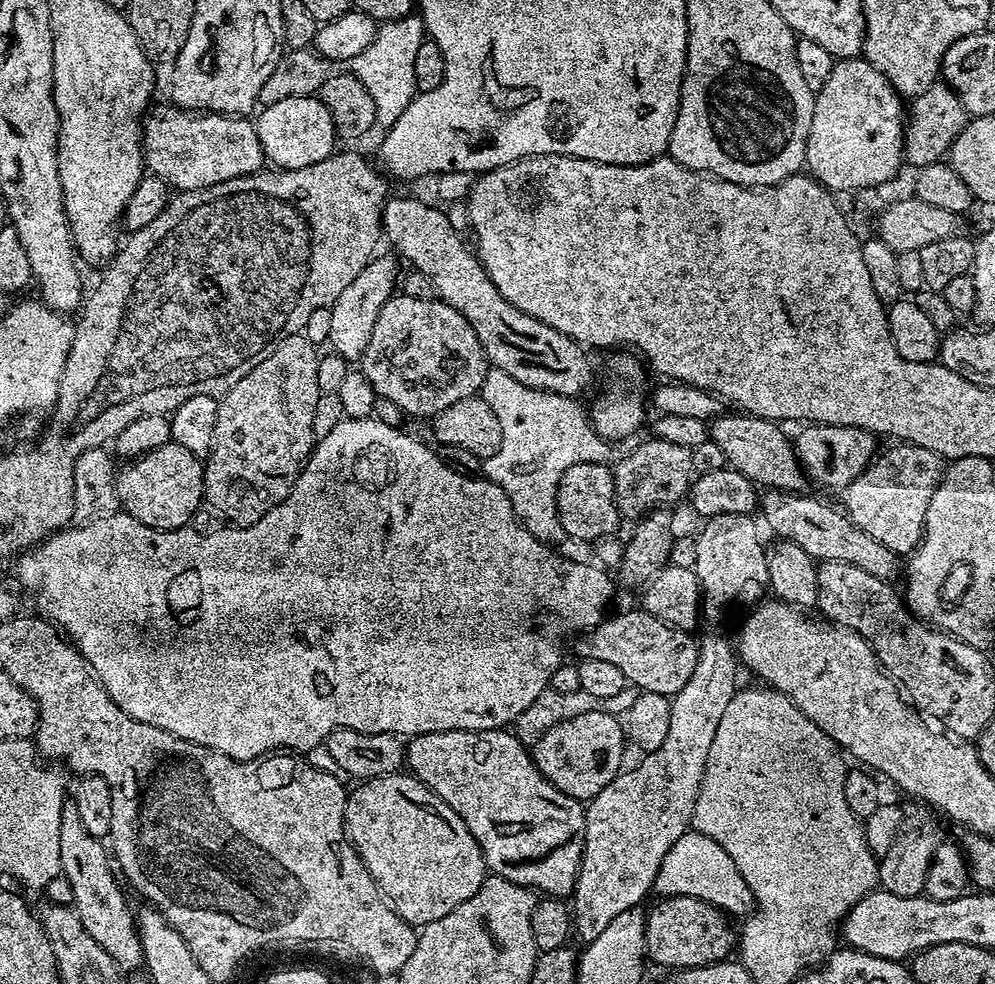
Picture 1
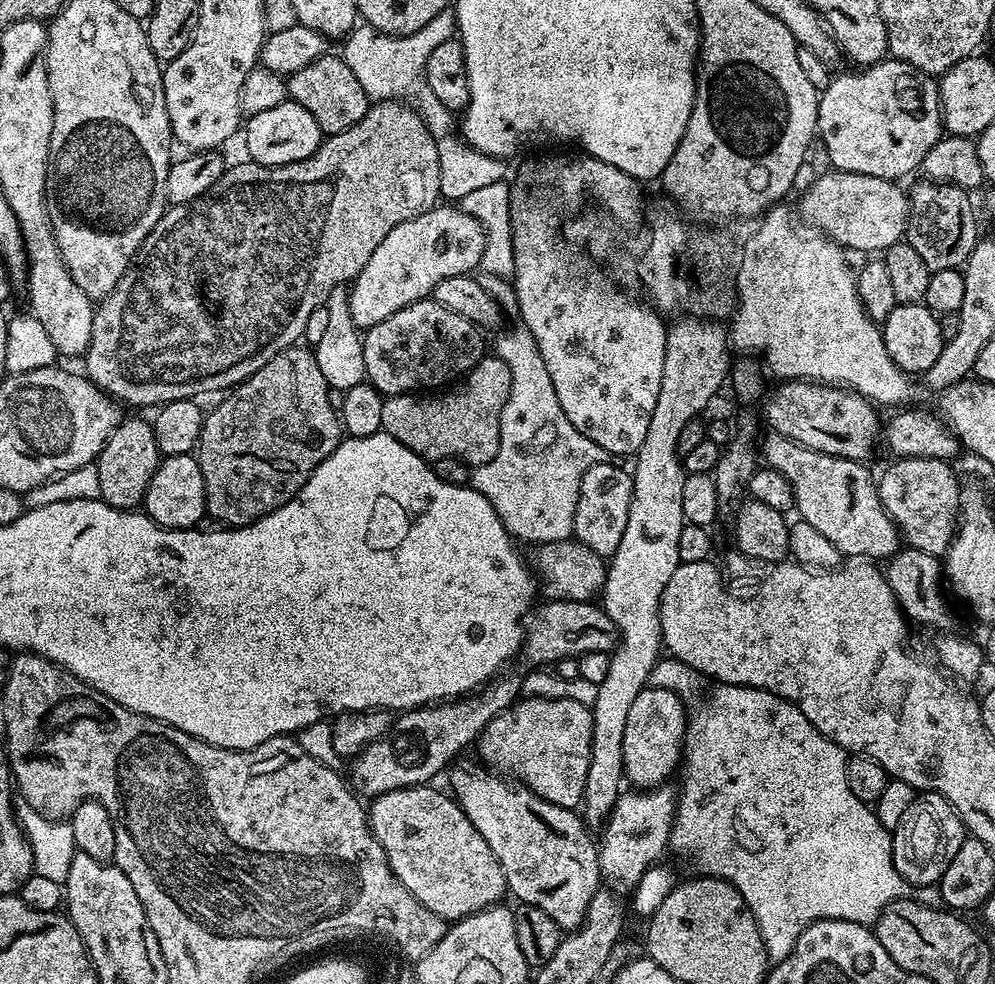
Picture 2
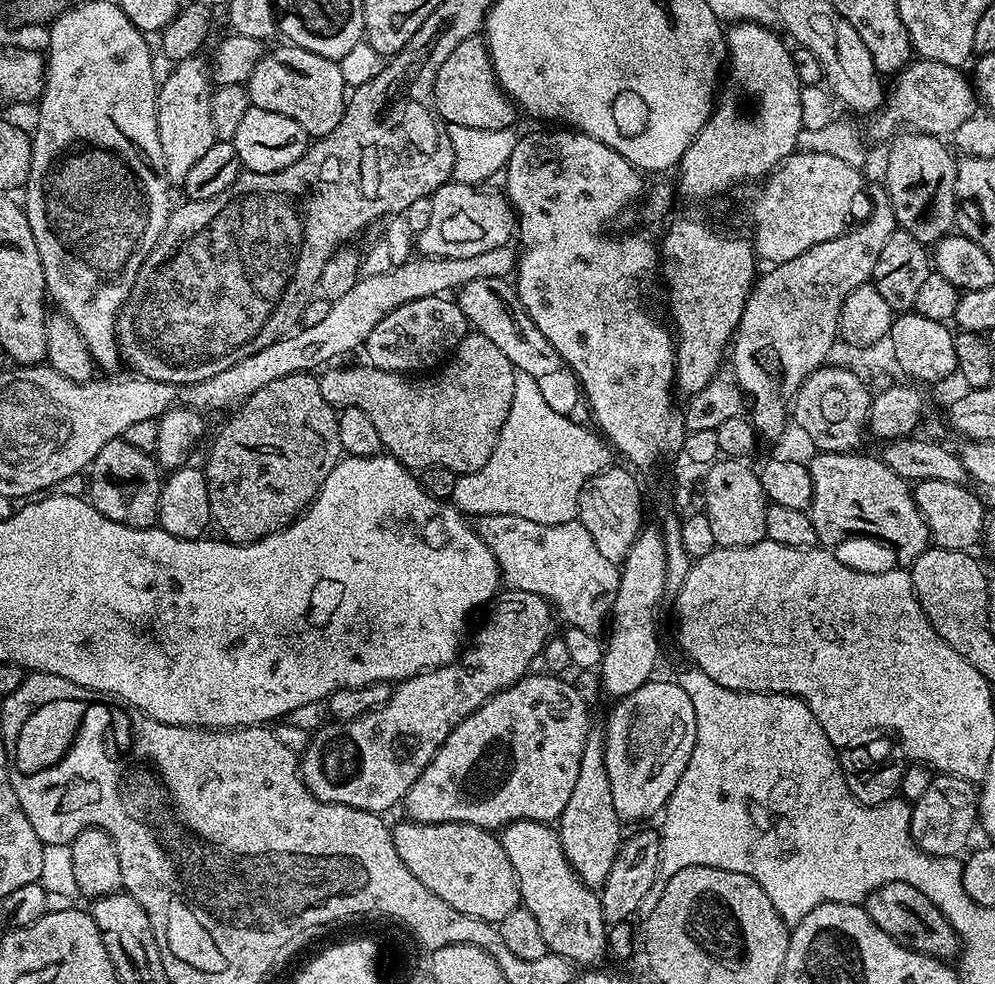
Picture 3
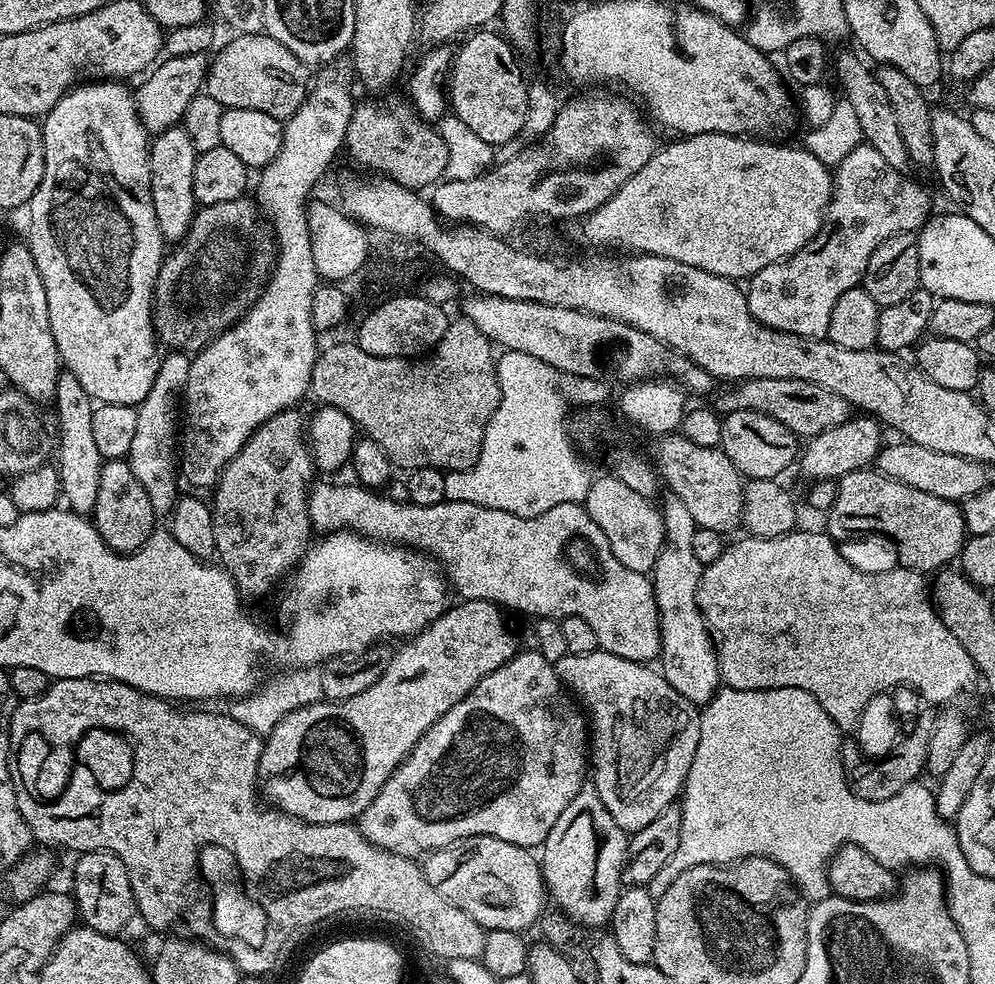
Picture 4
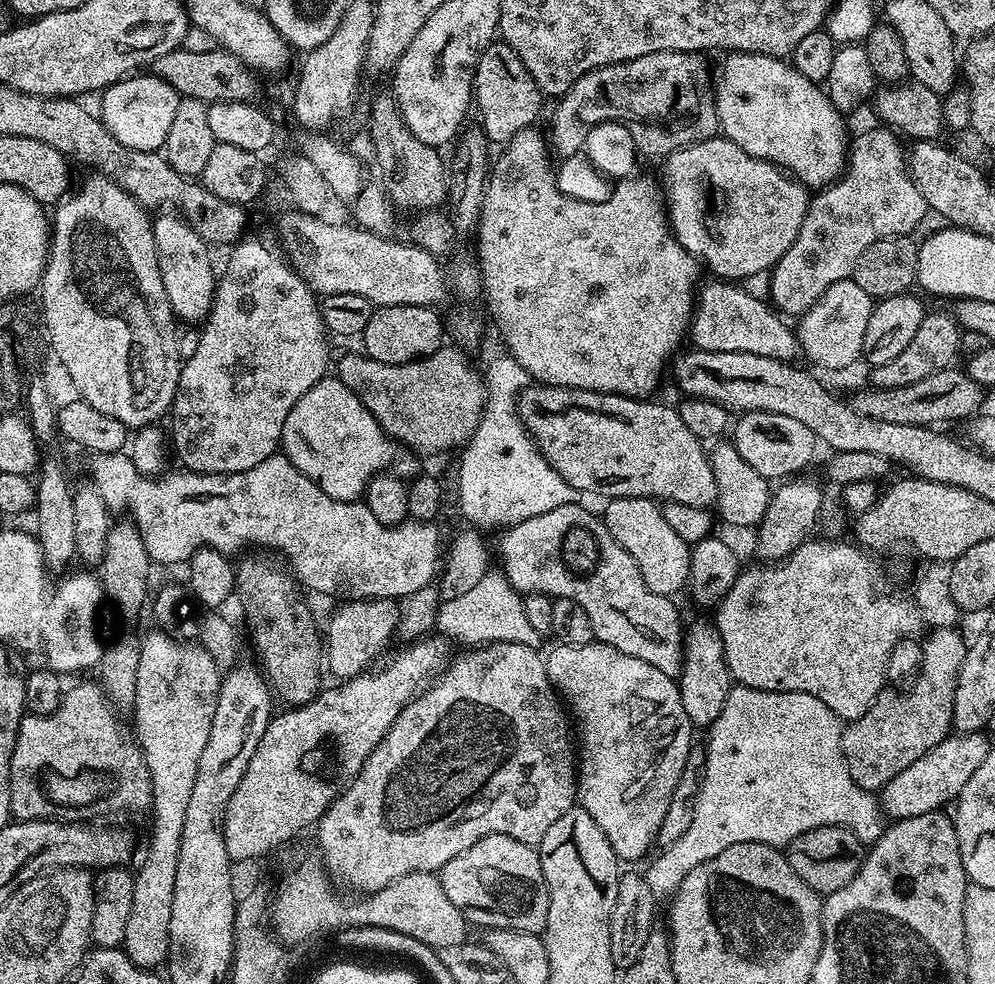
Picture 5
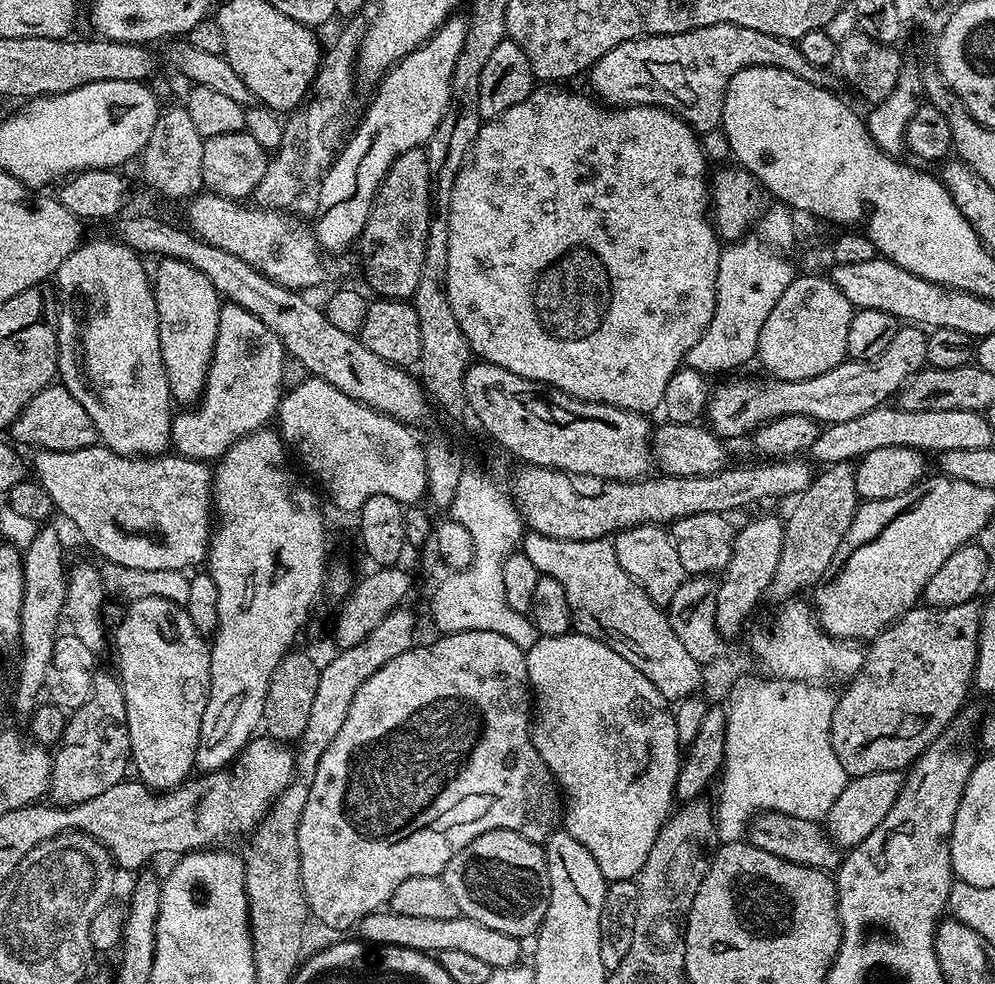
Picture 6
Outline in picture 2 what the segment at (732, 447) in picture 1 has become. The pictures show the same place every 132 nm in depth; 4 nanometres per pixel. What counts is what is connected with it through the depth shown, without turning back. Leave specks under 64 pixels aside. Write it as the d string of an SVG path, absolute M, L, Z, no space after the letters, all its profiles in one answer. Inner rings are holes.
M768 434L765 440L763 437L762 460L790 482L799 519L810 522L814 530L819 530L829 542L834 542L841 557L884 562L900 551L900 530L882 506L877 481L864 469L861 461L818 453L788 437L775 434Z

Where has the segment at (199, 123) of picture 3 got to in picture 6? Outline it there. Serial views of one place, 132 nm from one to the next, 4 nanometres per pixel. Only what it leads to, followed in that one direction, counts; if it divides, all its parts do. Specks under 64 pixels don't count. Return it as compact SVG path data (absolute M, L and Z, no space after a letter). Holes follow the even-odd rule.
M161 259L154 268L152 293L158 314L158 338L172 399L177 405L192 406L204 394L208 368L212 365L214 342L222 297L214 290L210 278L181 260Z

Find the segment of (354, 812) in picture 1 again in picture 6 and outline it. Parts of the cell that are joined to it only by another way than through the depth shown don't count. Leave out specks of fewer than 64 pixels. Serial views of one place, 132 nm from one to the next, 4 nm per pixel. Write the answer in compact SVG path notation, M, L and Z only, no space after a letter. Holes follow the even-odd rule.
M499 828L474 838L470 846L458 850L458 854L450 858L442 878L450 894L454 894L454 902L458 902L460 915L474 918L482 922L482 926L490 926L490 930L502 930L502 934L525 938L531 937L544 921L548 909L548 863L543 847L522 838L522 834Z

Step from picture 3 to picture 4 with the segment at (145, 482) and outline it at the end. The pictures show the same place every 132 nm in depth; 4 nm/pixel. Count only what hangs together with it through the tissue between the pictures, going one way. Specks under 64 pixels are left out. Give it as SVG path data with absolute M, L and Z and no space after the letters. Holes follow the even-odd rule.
M127 459L104 461L102 474L98 478L98 502L94 502L90 519L96 525L102 542L106 542L106 546L114 551L125 554L143 548L153 532L157 531L158 515L151 506L145 487L134 476Z

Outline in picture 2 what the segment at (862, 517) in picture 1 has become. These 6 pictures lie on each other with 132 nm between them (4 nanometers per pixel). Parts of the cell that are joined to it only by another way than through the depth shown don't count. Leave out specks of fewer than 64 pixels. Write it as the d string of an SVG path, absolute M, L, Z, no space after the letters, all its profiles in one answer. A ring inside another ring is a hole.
M934 458L897 459L881 476L878 476L882 506L888 512L888 517L899 528L900 535L906 541L907 547L917 548L931 556L947 557L948 548L956 536L962 491L962 483L960 484L952 467L953 465L949 461L935 460Z

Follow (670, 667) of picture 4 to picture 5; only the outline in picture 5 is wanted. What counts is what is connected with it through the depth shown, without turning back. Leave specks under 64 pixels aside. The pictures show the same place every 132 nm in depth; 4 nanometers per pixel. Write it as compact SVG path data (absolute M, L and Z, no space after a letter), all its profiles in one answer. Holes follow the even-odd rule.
M696 620L687 625L684 632L684 657L680 665L678 677L682 710L689 716L690 722L701 730L707 729L722 712L722 706L728 697L728 691L734 686L734 681L728 674L724 661L724 647L720 632L715 623Z

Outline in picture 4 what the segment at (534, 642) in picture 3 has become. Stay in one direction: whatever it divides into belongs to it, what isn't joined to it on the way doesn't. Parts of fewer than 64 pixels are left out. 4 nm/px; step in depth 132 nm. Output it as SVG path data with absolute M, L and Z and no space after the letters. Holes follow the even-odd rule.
M466 600L457 605L457 608L456 605L449 607L448 611L442 613L433 624L426 625L421 632L417 632L407 642L401 643L404 645L397 652L395 649L391 653L388 663L380 668L378 682L374 682L374 686L362 690L362 694L354 694L354 698L349 700L322 699L320 703L302 706L300 709L286 714L274 726L273 732L263 741L264 749L260 755L259 774L263 795L264 792L268 795L267 803L271 807L279 808L287 816L303 820L306 824L347 824L355 821L364 813L366 806L370 806L370 802L374 802L374 798L380 793L382 786L390 778L390 774L394 774L398 765L411 754L414 746L422 738L422 734L426 734L426 730L430 730L430 726L434 726L434 722L438 722L438 718L442 718L442 714L446 714L446 710L450 710L450 706L454 706L466 694L470 694L470 690L474 690L478 686L478 682L482 682L482 678L486 678L486 674L498 670L498 666L510 662L510 658L516 656L518 651L516 636L512 633L507 618L503 616L505 613L502 611L501 605L491 604L485 600Z

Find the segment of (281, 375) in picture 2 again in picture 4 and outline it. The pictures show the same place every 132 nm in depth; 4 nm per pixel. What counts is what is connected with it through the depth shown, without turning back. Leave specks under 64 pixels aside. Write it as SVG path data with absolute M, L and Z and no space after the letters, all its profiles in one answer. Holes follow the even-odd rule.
M296 408L274 414L274 418L258 426L246 446L242 446L242 450L238 450L238 454L234 454L232 461L221 470L220 478L211 493L213 496L210 496L215 555L220 556L219 563L232 575L241 597L266 595L303 560L314 536L308 513L308 493L314 480L312 470L314 471L314 461L309 437L306 435L306 416L304 418Z

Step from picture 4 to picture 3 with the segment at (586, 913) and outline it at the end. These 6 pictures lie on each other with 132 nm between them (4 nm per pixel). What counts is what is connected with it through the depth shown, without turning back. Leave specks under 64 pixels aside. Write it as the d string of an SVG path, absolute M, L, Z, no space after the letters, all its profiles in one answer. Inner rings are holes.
M592 726L582 754L582 766L578 766L578 782L574 782L570 802L566 802L566 810L558 821L562 850L583 884L599 886L604 883L606 874L610 874L610 866L614 866L620 853L620 827L622 821L614 810L614 794L610 794L610 774L606 774L604 729Z

